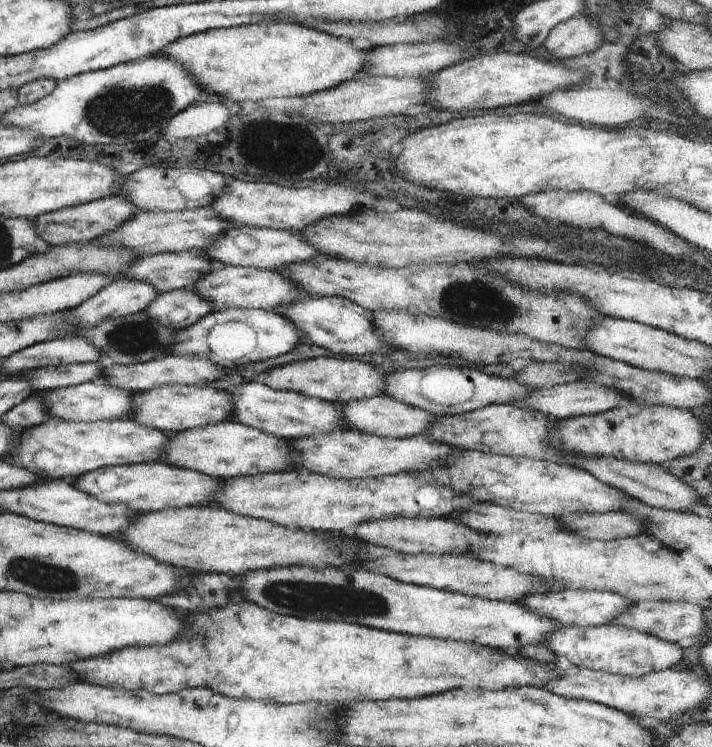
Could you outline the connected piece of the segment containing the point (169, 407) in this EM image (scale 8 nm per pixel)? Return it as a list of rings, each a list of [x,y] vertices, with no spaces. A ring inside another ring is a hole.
[[[162,385],[148,390],[136,391],[131,396],[131,414],[126,419],[132,419],[136,424],[151,429],[158,429],[175,434],[177,432],[198,428],[212,423],[224,422],[234,418],[234,406],[231,391],[221,391],[205,386],[194,385]]]

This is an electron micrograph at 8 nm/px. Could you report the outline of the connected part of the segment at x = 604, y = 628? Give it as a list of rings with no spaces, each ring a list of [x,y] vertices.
[[[610,623],[591,627],[558,626],[547,634],[544,646],[557,656],[566,656],[576,666],[627,677],[671,669],[682,660],[682,647],[679,644]]]

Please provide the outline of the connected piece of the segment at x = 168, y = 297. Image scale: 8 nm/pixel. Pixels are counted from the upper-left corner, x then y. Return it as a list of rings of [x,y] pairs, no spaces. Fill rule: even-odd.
[[[193,288],[159,293],[143,310],[147,320],[162,324],[174,331],[192,326],[213,310],[210,302],[196,294]]]

